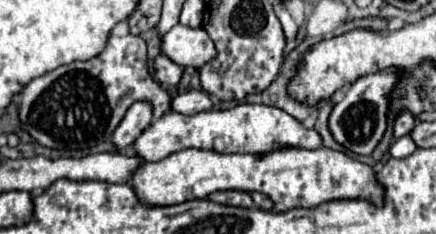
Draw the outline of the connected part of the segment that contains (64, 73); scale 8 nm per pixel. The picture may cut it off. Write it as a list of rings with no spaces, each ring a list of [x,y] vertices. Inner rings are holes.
[[[112,29],[105,49],[93,59],[75,61],[33,79],[21,93],[19,119],[21,127],[45,147],[67,151],[87,149],[107,141],[135,101],[149,101],[153,105],[155,119],[159,119],[169,111],[171,97],[149,75],[145,41],[130,33],[121,36],[119,30],[114,32]],[[35,101],[37,121],[29,121]]]

